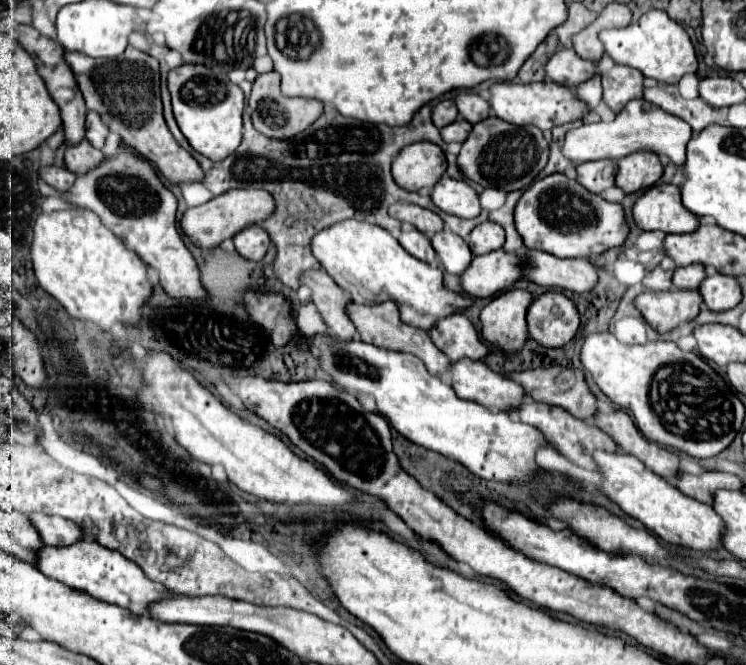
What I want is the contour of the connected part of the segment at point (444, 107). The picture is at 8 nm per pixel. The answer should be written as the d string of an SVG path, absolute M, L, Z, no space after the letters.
M442 100L432 110L432 122L436 124L436 128L444 128L444 126L456 122L458 116L460 114L458 114L458 108L456 108L454 100Z

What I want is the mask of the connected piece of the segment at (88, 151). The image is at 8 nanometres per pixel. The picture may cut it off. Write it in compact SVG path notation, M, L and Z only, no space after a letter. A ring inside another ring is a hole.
M82 142L76 146L68 146L66 148L66 168L74 174L86 174L86 170L96 168L100 162L104 162L104 154L100 150L96 150L94 146L90 146L90 142Z

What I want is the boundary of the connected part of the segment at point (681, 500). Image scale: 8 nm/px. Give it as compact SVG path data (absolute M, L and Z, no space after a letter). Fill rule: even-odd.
M594 452L594 460L604 476L600 490L610 496L628 516L640 520L650 532L654 532L662 542L672 546L690 548L696 552L718 550L724 536L724 520L714 512L712 506L702 504L694 498L682 494L674 484L666 482L652 470L648 470L638 458L624 452Z

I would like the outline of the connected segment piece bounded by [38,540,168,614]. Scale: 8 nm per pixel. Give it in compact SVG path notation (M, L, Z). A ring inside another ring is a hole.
M82 540L82 542L76 542L74 546L62 546L62 548L42 546L38 556L40 556L38 568L42 570L42 574L70 588L86 590L90 596L102 602L126 608L132 614L146 614L146 608L150 604L160 602L162 598L168 596L168 588L164 584L152 582L150 578L146 578L140 566L124 558L120 552L108 550L94 540Z

